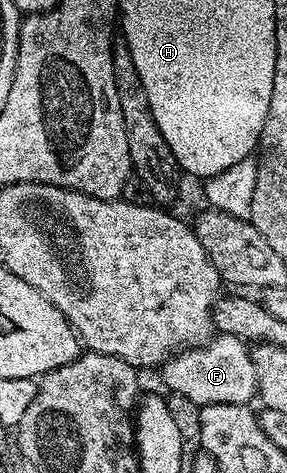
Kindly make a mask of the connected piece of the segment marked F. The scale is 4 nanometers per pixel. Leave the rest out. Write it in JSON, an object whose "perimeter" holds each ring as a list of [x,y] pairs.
{"perimeter":[[[215,334],[210,342],[185,348],[161,364],[162,383],[167,392],[188,397],[198,407],[221,403],[249,404],[258,393],[256,369],[252,365],[250,347],[231,335]]]}

